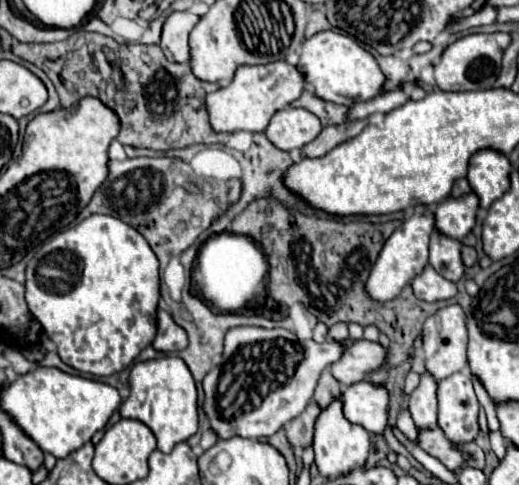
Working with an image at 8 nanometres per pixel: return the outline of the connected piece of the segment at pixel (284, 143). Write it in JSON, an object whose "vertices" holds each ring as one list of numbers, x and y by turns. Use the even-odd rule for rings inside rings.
{"vertices":[[285,106,275,112,265,134,279,150,301,150,305,142,311,142,323,130,319,118,305,108]]}

